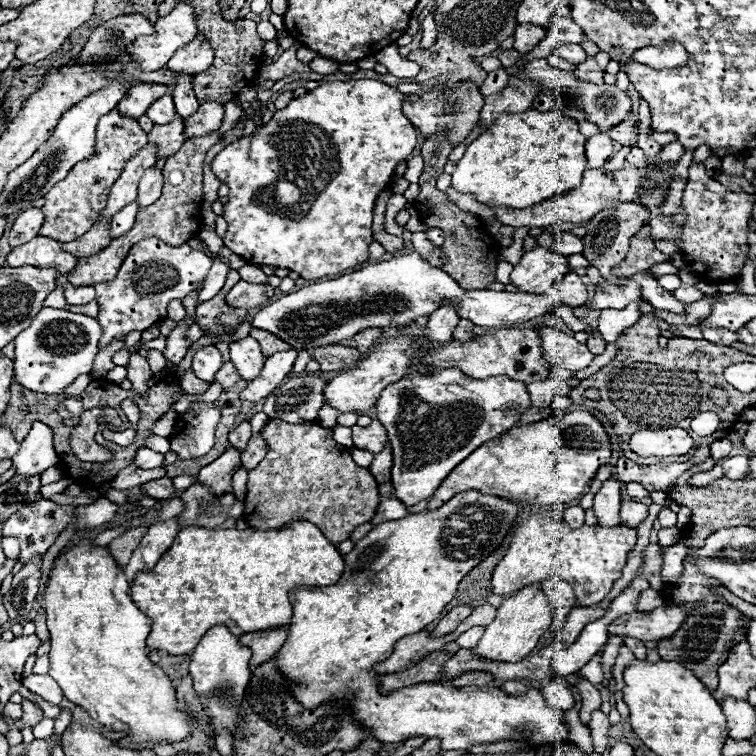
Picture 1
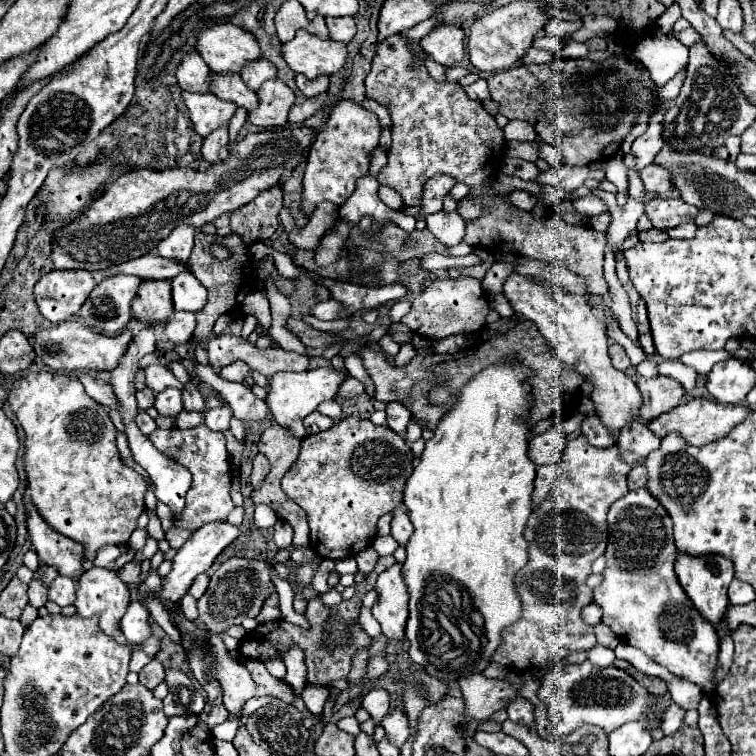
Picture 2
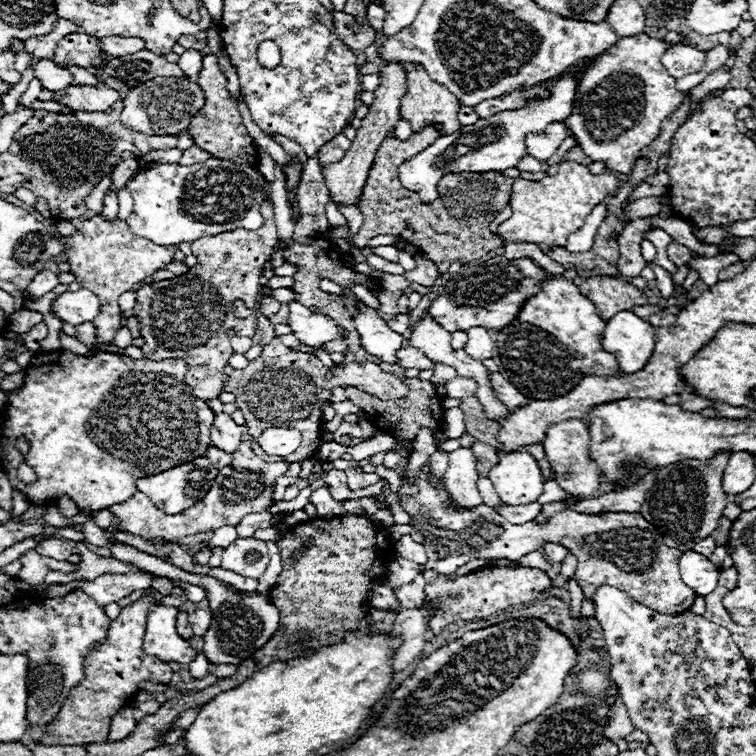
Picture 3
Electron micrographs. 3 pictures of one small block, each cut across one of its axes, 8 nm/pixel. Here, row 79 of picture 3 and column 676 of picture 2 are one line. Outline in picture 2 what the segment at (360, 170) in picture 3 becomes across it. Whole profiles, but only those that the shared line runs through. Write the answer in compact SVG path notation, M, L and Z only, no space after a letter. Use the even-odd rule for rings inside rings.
M656 376L650 380L640 378L638 390L642 394L640 420L644 420L644 422L650 422L650 420L658 418L660 414L676 408L686 394L682 384L668 376Z

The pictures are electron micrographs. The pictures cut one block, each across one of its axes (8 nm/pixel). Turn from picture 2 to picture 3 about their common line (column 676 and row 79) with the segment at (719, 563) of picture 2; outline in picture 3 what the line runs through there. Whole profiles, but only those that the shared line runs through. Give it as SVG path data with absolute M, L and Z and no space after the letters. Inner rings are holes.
M580 60L574 64L574 68L568 68L562 78L554 80L550 84L550 96L548 98L534 98L528 100L524 108L518 110L504 110L498 112L486 120L478 120L472 126L462 126L458 132L440 136L430 148L420 152L418 156L406 160L400 168L400 180L406 184L406 188L418 192L422 200L432 202L438 198L436 184L440 176L446 172L502 172L506 168L516 168L518 162L528 154L526 148L526 136L528 134L542 134L548 124L552 122L564 122L572 114L574 98L578 82L574 78L574 72L586 66L592 60Z

